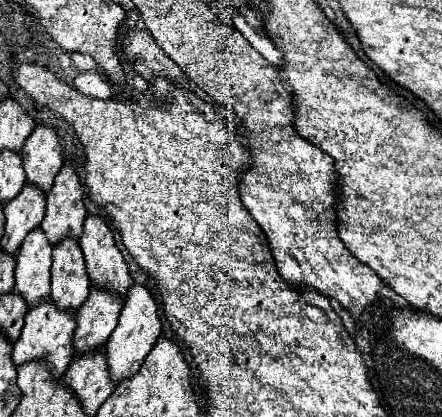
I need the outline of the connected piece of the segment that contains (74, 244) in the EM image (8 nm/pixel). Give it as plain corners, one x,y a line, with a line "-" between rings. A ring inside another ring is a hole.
70,237
58,243
52,261
52,301
56,309
78,311
90,293
90,279
78,241

